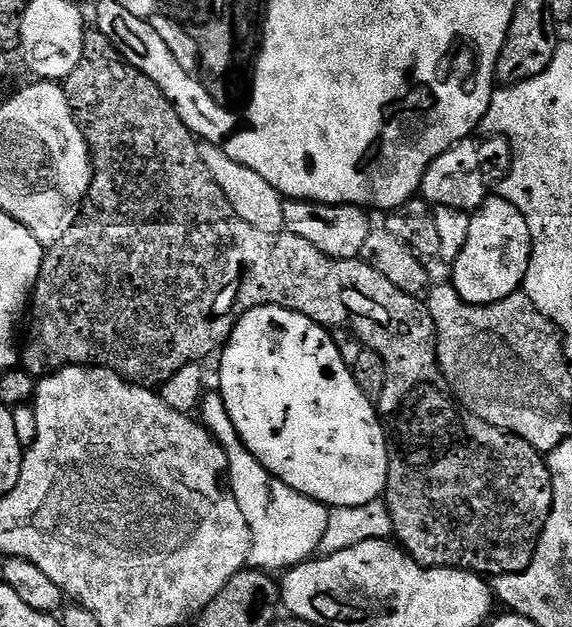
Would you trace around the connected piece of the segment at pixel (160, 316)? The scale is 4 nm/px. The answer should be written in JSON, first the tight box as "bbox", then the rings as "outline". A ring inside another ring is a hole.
{"bbox":[21,30,553,578],"outline":[[[97,30],[84,31],[81,62],[77,62],[77,70],[69,74],[63,89],[69,98],[69,106],[75,112],[77,126],[91,151],[93,175],[79,217],[73,222],[73,226],[69,226],[61,242],[52,244],[46,249],[41,274],[35,283],[33,299],[29,304],[31,341],[28,342],[27,349],[24,347],[21,352],[23,371],[36,378],[42,378],[68,366],[98,366],[110,368],[127,383],[136,384],[139,388],[159,390],[165,382],[169,382],[169,378],[173,378],[177,370],[181,370],[181,366],[206,361],[206,356],[211,356],[214,352],[216,355],[230,338],[235,323],[254,308],[277,306],[285,310],[293,310],[328,330],[349,329],[360,340],[363,347],[371,349],[383,359],[387,371],[387,381],[377,401],[377,411],[379,419],[383,422],[383,433],[387,436],[389,470],[385,503],[393,518],[394,539],[422,568],[459,568],[463,572],[474,572],[484,578],[524,572],[533,562],[539,535],[553,506],[551,472],[547,469],[544,453],[529,446],[529,442],[525,442],[519,436],[512,436],[502,428],[495,428],[489,422],[477,418],[451,395],[451,387],[447,385],[447,379],[439,370],[439,357],[435,355],[435,323],[426,303],[420,297],[405,294],[405,290],[397,290],[397,286],[393,286],[393,282],[389,282],[385,274],[377,274],[377,270],[373,270],[373,266],[369,266],[361,258],[358,260],[329,258],[329,254],[321,254],[317,246],[305,242],[305,238],[297,238],[297,234],[286,230],[282,232],[257,230],[249,226],[249,222],[245,222],[245,218],[241,218],[237,210],[229,206],[229,198],[225,198],[221,186],[213,182],[213,174],[209,174],[209,166],[205,166],[199,153],[200,145],[197,143],[196,136],[183,125],[181,118],[177,118],[173,106],[163,97],[157,82],[153,82],[153,78],[149,78],[141,70],[125,63],[118,50],[109,42],[109,38],[105,38],[105,34]]]}

